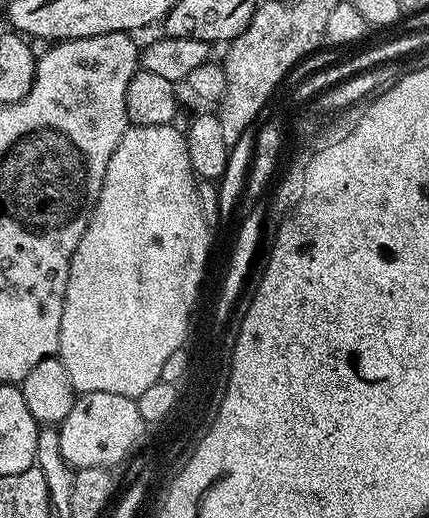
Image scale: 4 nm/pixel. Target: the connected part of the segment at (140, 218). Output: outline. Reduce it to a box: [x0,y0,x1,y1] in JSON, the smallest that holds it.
[57,125,213,399]

